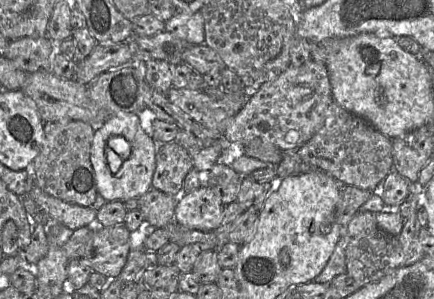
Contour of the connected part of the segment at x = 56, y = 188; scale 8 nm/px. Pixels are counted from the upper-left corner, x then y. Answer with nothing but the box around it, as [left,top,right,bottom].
[30,121,98,207]

